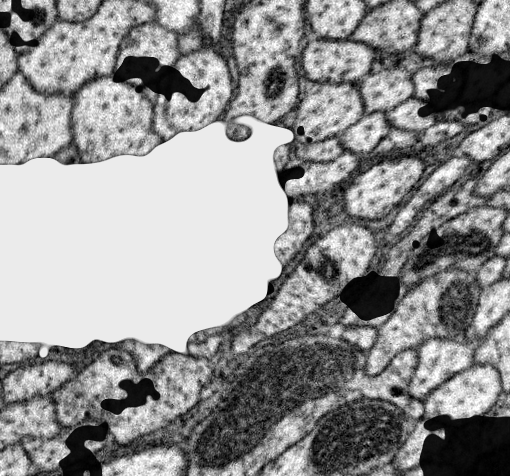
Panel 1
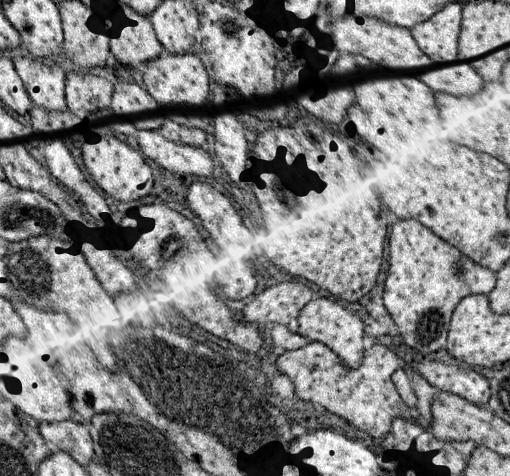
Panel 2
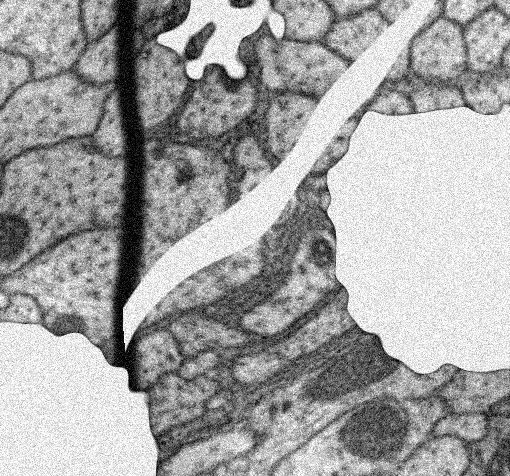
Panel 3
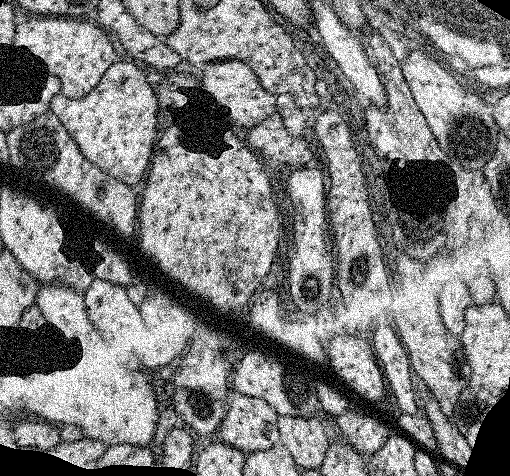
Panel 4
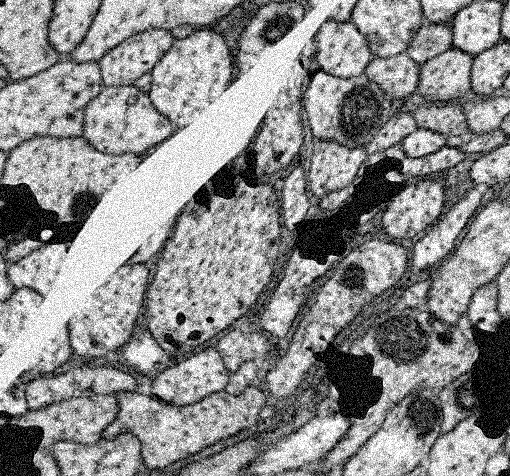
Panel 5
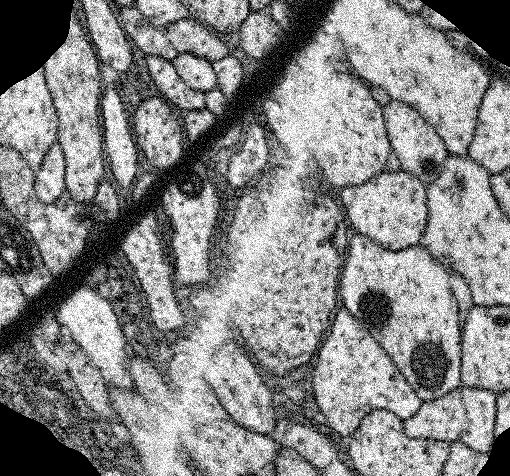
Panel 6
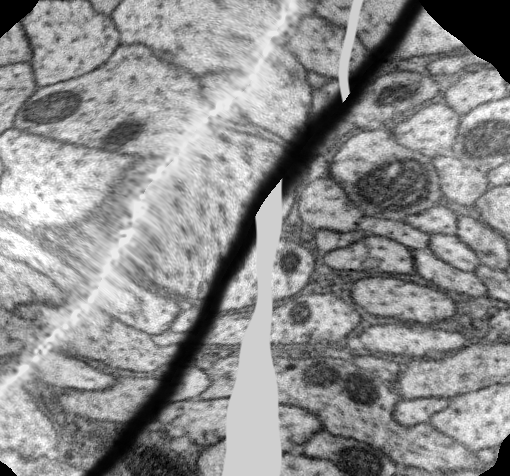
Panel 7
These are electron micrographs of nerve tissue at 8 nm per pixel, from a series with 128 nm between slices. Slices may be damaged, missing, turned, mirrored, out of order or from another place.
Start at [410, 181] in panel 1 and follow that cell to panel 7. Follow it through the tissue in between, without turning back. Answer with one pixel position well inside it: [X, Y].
[399, 300]

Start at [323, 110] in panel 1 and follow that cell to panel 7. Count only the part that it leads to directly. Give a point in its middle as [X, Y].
[324, 206]

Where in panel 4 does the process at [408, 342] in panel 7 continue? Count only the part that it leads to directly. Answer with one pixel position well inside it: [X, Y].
[392, 355]

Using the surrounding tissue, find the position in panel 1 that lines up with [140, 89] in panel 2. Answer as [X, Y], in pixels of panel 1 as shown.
[378, 79]

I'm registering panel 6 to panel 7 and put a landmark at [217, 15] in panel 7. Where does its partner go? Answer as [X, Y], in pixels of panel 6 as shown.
[469, 208]

